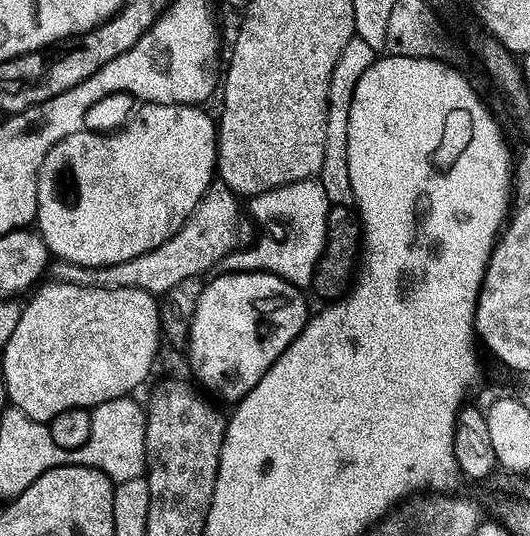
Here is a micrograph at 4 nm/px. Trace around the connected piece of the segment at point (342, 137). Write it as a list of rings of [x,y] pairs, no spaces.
[[[354,35],[349,42],[345,42],[347,49],[347,80],[339,80],[335,88],[329,88],[327,99],[327,133],[325,134],[325,162],[321,166],[317,177],[320,184],[325,186],[325,194],[330,198],[332,205],[347,206],[354,201],[353,182],[349,182],[349,158],[347,157],[347,139],[349,138],[349,106],[351,95],[365,70],[373,66],[377,59],[377,49],[369,46],[365,38]]]

